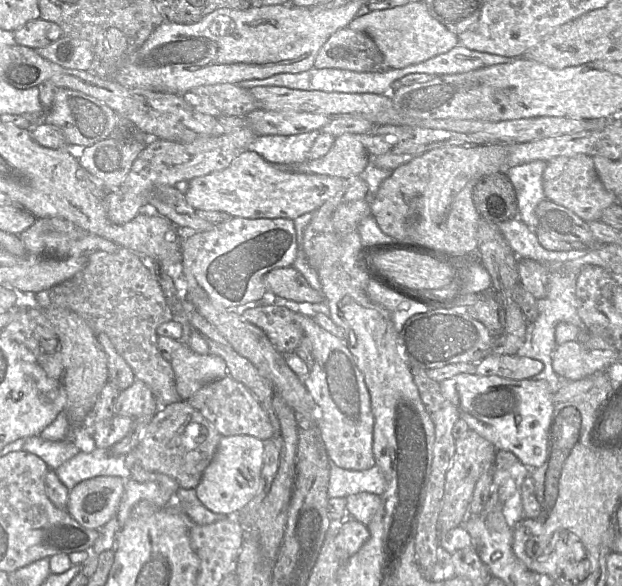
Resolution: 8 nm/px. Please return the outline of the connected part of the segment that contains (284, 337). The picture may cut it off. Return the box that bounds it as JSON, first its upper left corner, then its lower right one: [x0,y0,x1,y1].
[240,305,304,354]

